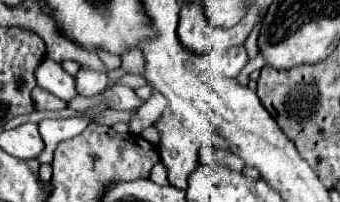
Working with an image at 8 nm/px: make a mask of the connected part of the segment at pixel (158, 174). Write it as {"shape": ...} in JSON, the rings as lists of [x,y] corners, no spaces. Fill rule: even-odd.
{"shape":[[[157,161],[157,165],[153,167],[149,179],[153,179],[153,181],[159,183],[159,185],[169,185],[169,179],[167,179],[167,175],[165,175],[165,163]]]}

